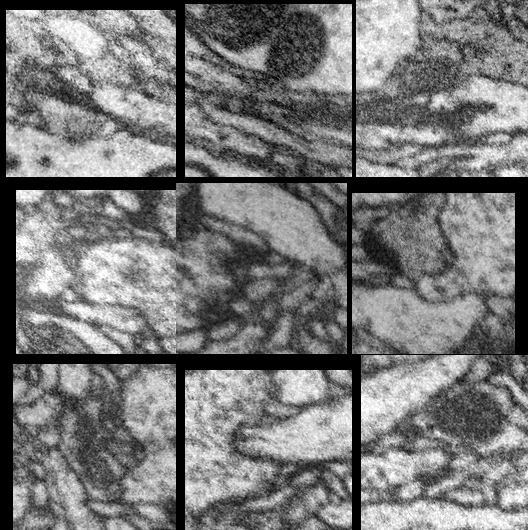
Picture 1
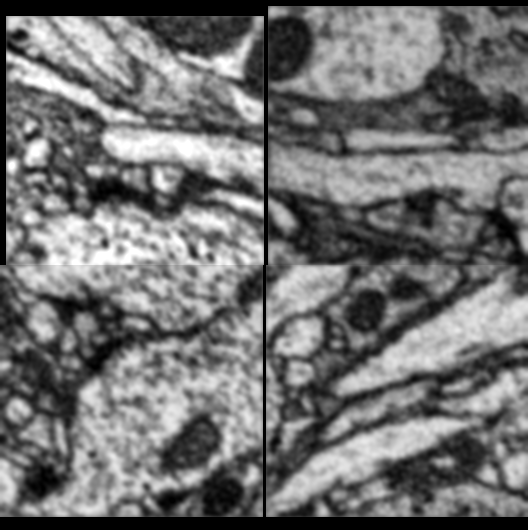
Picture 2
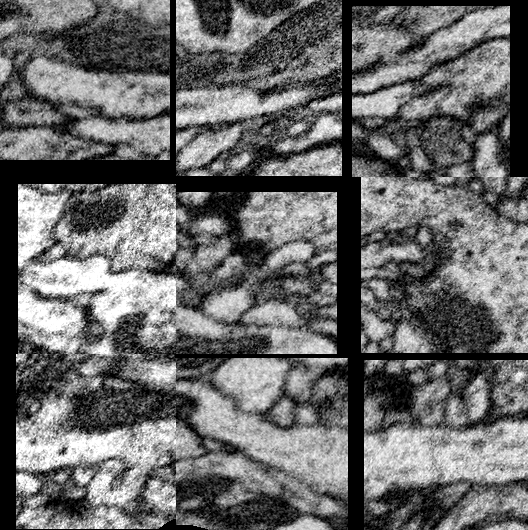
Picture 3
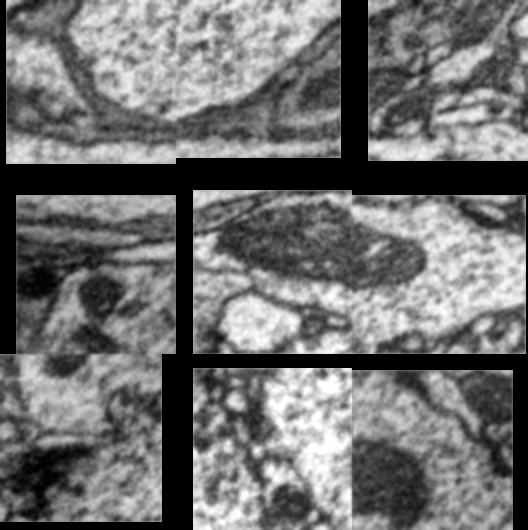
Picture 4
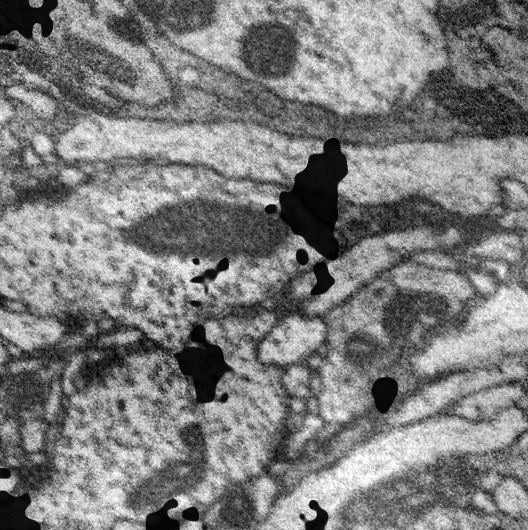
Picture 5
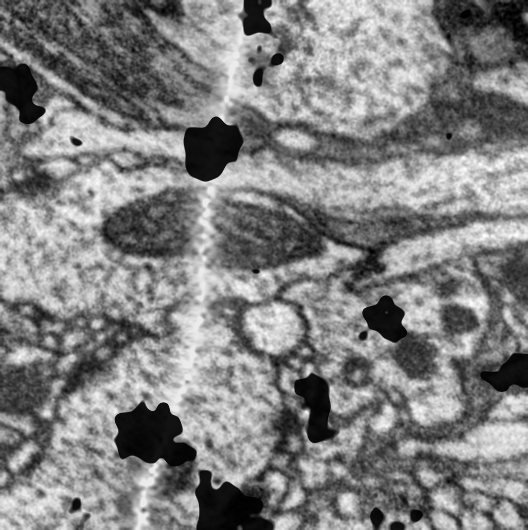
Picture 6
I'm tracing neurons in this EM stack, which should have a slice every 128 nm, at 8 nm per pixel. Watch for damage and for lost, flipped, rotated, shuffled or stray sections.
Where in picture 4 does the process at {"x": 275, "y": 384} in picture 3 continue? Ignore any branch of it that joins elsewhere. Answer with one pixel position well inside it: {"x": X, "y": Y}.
{"x": 253, "y": 323}

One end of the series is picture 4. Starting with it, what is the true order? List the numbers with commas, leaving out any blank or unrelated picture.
4, 6, 5, 2, 1, 3

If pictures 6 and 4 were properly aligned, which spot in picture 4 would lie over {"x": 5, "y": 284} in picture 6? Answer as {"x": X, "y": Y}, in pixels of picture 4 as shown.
{"x": 511, "y": 301}

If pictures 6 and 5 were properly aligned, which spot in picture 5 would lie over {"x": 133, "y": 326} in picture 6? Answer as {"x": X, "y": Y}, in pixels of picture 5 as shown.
{"x": 146, "y": 332}

